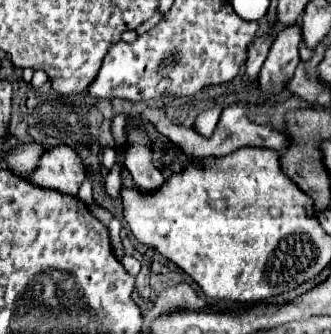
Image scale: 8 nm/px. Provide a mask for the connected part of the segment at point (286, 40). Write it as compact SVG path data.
M298 22L278 32L260 72L260 90L264 94L276 94L284 90L284 84L288 84L296 64L300 62L298 56L300 42L302 42L302 28Z

